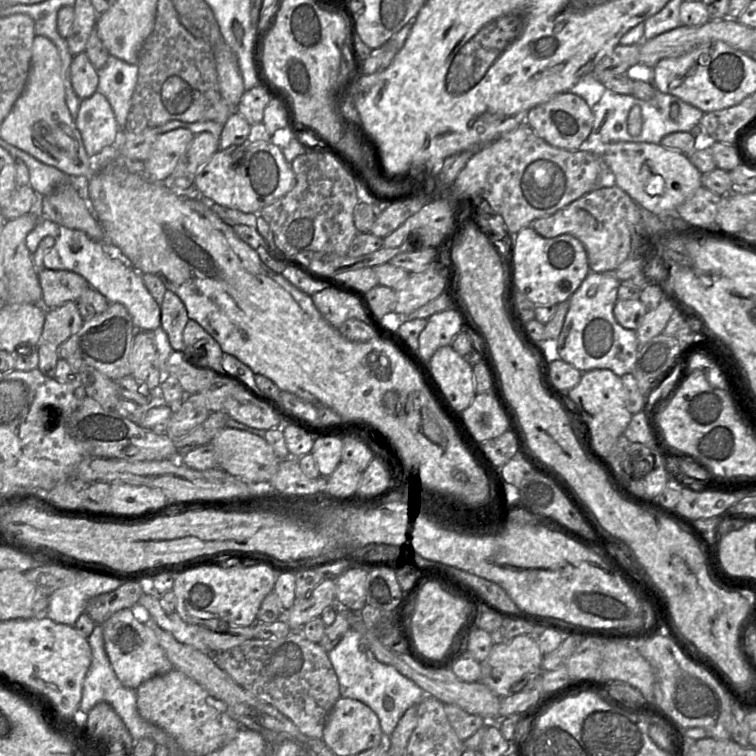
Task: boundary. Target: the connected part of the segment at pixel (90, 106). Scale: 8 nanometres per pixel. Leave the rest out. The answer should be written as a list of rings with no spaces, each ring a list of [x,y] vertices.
[[[99,91],[80,101],[74,121],[90,157],[97,157],[105,147],[117,144],[118,123],[109,101]]]

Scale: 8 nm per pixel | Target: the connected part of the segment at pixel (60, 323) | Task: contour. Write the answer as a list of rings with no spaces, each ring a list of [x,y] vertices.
[[[68,301],[59,307],[47,309],[42,341],[59,347],[79,331],[83,322],[76,302]]]

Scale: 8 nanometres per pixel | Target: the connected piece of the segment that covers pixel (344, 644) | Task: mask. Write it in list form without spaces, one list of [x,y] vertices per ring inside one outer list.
[[[349,629],[327,654],[338,678],[340,696],[358,700],[370,707],[377,715],[386,737],[391,736],[405,711],[418,705],[427,695],[397,669],[379,662],[369,649],[364,636],[354,629]]]

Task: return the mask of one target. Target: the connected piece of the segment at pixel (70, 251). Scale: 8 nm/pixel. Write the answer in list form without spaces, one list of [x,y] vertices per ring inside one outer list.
[[[39,217],[34,229],[26,237],[26,246],[31,256],[38,249],[40,242],[51,237],[53,246],[44,255],[44,268],[66,270],[82,276],[95,290],[107,298],[109,303],[122,304],[130,314],[136,329],[153,331],[161,324],[161,310],[146,288],[142,274],[129,262],[110,257],[102,247],[102,242],[91,239],[85,232],[58,225],[47,218]]]

